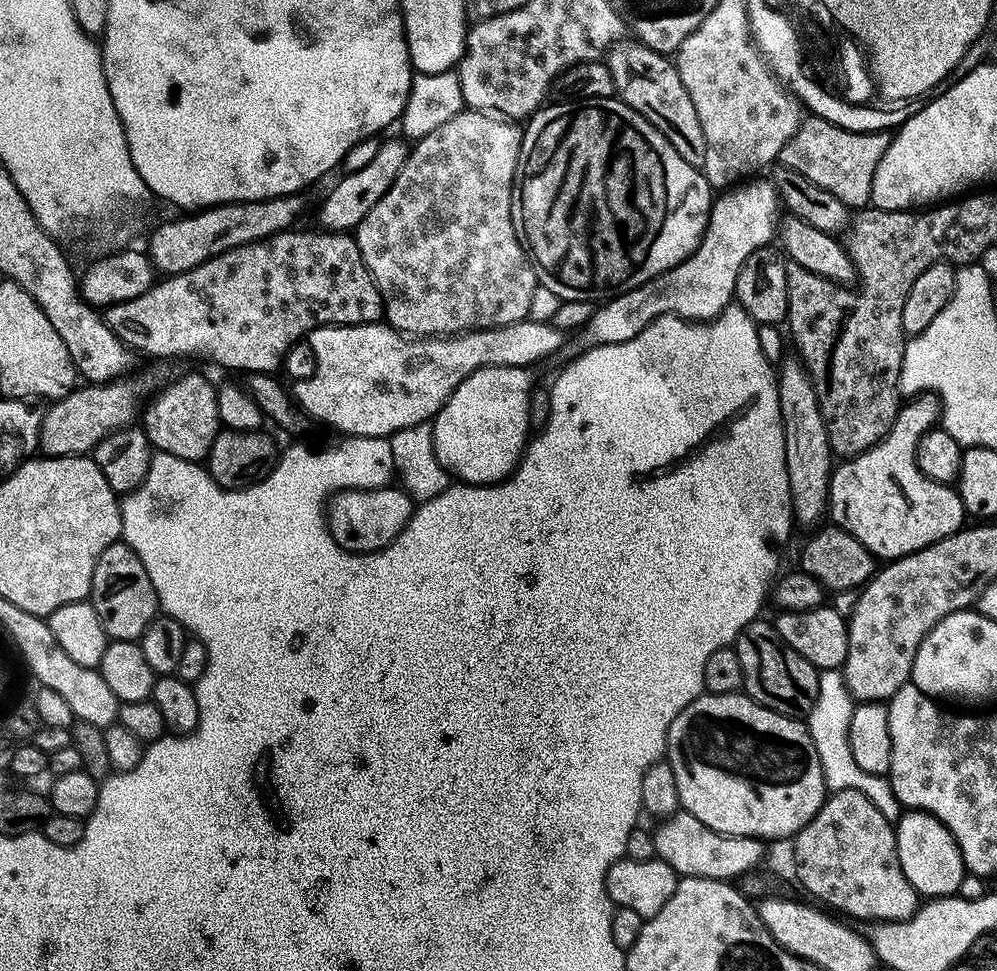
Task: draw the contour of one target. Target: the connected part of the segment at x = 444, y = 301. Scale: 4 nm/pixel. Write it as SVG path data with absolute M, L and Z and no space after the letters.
M461 110L457 116L450 118L450 122L442 122L438 130L430 130L430 134L411 145L398 178L394 178L394 186L390 186L390 190L386 190L386 194L378 198L374 210L370 210L370 214L366 214L366 218L362 218L360 225L354 229L358 250L380 291L384 303L383 319L388 327L395 328L409 338L435 338L457 336L460 332L475 332L477 328L497 328L529 319L531 295L534 294L538 281L536 271L524 253L512 221L512 183L516 177L523 137L521 125L511 119L501 118L487 111Z

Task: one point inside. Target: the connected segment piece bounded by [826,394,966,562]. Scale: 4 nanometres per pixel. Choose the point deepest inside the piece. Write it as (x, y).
(881, 497)

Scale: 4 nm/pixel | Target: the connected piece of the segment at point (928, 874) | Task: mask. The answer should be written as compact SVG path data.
M908 810L895 821L894 827L898 862L902 862L902 874L906 874L910 886L924 898L957 895L966 869L958 842L947 826L928 812Z

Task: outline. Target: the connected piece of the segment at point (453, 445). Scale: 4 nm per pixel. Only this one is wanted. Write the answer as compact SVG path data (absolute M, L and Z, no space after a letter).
M480 368L467 376L450 394L442 410L431 421L434 450L449 477L466 484L499 484L519 464L530 439L530 398L534 391L528 368Z

